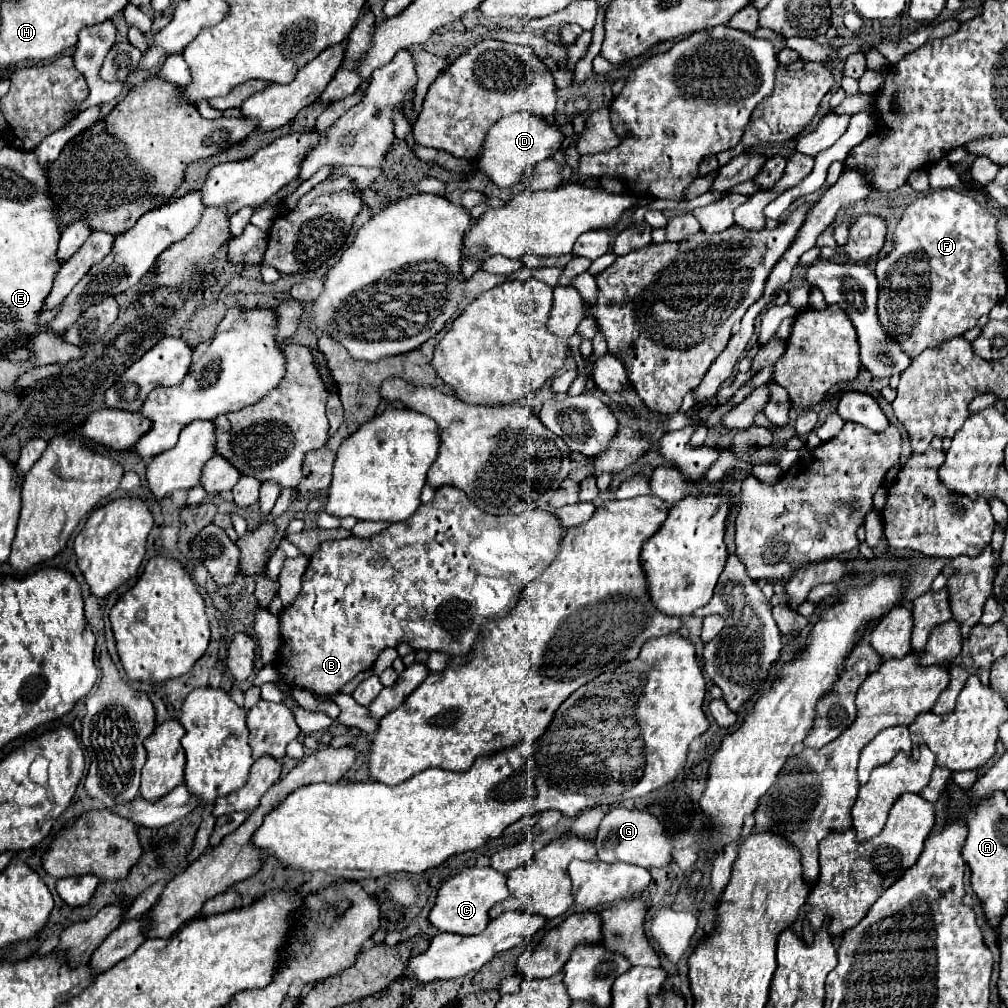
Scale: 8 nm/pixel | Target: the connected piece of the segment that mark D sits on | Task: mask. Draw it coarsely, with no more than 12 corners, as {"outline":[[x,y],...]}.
{"outline":[[527,113],[489,129],[479,167],[521,183],[563,143],[561,127]]}

